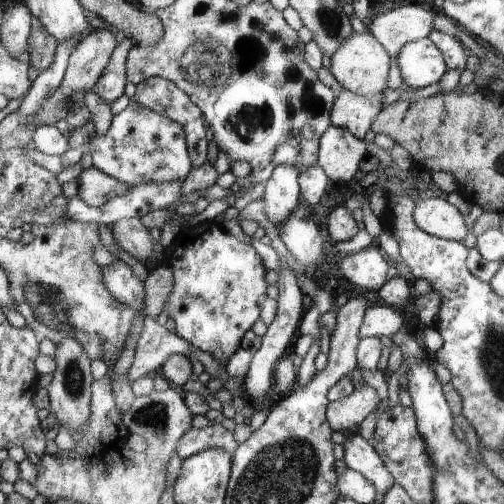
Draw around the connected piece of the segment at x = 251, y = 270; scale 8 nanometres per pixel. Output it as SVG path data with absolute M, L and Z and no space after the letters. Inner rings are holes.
M206 221L196 226L186 225L179 232L178 237L170 248L168 262L173 268L174 284L163 306L168 318L172 318L176 324L176 334L190 342L202 352L212 354L220 362L227 359L240 348L242 336L252 328L252 324L258 320L260 306L266 300L266 268L262 258L256 254L252 246L242 244L234 236L222 230L222 225L216 221Z

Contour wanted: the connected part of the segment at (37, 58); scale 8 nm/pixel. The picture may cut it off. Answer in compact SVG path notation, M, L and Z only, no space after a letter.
M33 17L32 30L27 42L28 64L36 70L47 70L54 62L54 54L59 41L46 31L42 22Z

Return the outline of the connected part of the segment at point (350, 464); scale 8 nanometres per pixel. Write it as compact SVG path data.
M351 435L348 437L348 440L344 442L344 456L343 460L346 463L348 469L352 469L356 472L359 472L369 480L374 486L377 492L382 492L382 494L386 494L390 487L392 487L396 482L393 480L393 476L383 461L383 458L380 453L377 452L377 449L373 447L372 444L362 436Z

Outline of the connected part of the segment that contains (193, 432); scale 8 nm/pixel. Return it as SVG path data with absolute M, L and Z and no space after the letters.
M230 424L207 426L202 429L190 428L176 446L177 454L182 461L208 448L225 449L234 452L238 442L234 439L234 431Z

